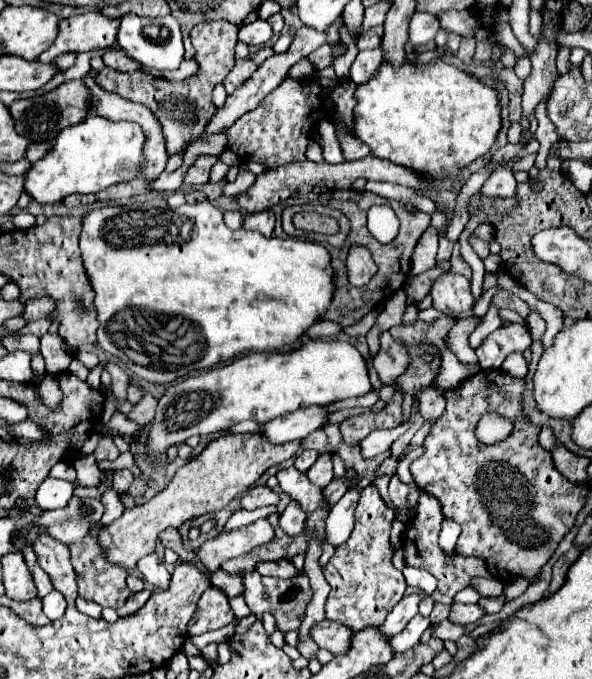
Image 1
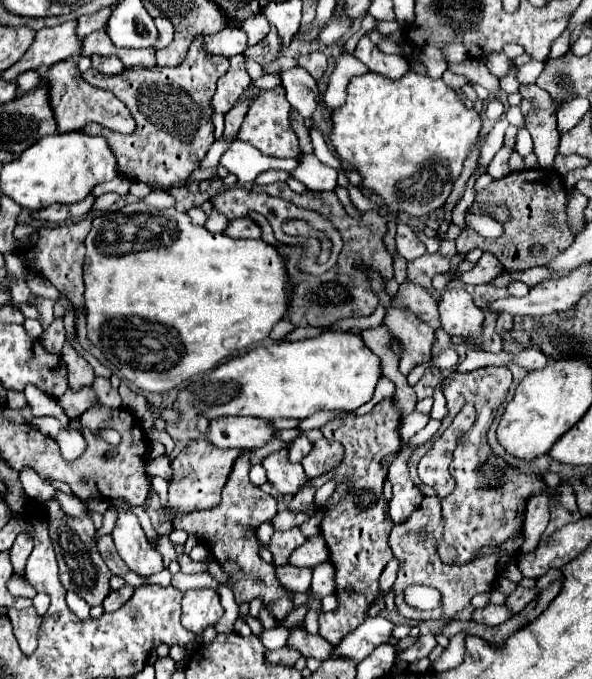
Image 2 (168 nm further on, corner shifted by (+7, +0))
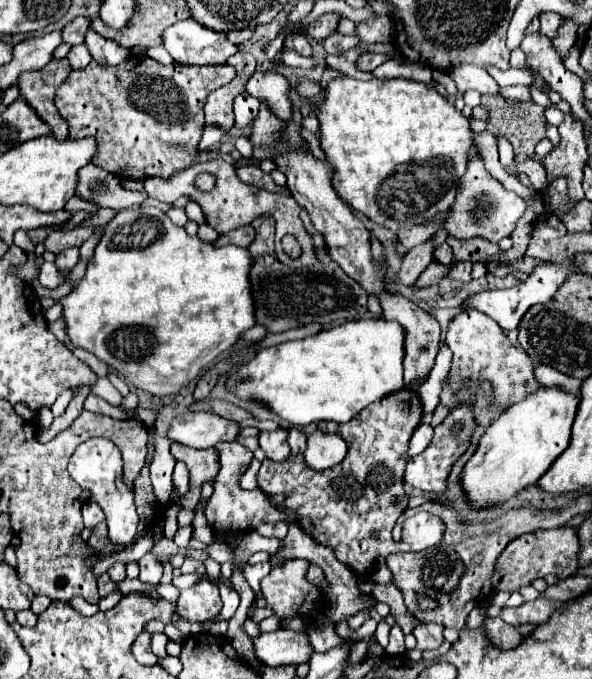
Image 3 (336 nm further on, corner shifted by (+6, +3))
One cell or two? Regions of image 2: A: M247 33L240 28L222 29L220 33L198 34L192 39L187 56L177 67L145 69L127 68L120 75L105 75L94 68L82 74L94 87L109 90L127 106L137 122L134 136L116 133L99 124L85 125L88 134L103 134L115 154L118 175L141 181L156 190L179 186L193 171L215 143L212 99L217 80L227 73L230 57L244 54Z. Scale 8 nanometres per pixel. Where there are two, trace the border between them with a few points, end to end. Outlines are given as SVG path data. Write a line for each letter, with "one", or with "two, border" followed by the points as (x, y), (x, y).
A: two, border (204, 34), (203, 45), (209, 53), (229, 58)

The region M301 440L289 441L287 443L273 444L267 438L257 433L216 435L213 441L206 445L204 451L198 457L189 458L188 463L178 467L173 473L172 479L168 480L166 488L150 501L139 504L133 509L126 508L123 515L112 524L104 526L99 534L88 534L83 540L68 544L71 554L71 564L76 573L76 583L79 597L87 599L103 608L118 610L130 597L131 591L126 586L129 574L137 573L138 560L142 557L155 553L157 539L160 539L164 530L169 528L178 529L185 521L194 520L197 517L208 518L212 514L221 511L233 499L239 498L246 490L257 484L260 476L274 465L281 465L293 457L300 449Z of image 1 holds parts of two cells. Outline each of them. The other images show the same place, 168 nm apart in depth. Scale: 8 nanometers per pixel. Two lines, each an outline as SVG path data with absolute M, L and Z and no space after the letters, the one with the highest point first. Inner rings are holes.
M259 432L216 435L198 457L189 458L188 463L178 467L161 493L133 509L126 508L117 521L99 530L97 542L104 548L106 559L111 564L120 564L129 574L137 573L138 560L155 553L156 540L164 530L178 529L185 521L197 517L206 519L221 511L233 499L255 486L269 467L281 465L298 453L300 444L301 440L295 440L276 445Z
M88 534L83 540L68 544L71 554L71 564L76 573L76 583L79 597L87 599L103 608L118 610L130 597L131 591L126 586L129 573L120 564L111 564L106 559L104 548L97 542L95 534Z

